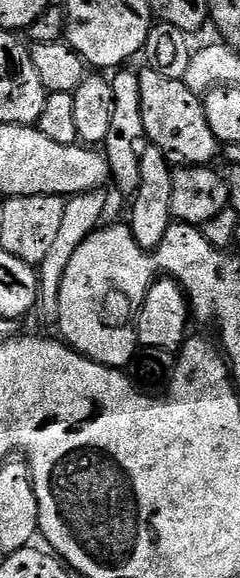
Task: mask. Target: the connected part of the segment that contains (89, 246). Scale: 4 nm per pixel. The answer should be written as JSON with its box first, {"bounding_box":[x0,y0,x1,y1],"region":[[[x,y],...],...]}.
{"bounding_box":[56,225,158,368],"region":[[[102,225],[86,236],[75,249],[71,262],[63,272],[59,288],[59,316],[56,329],[61,329],[60,337],[77,353],[95,360],[104,366],[125,368],[132,363],[138,349],[137,314],[145,305],[145,294],[155,281],[158,273],[157,262],[150,251],[144,250],[136,242],[130,227]]]}

